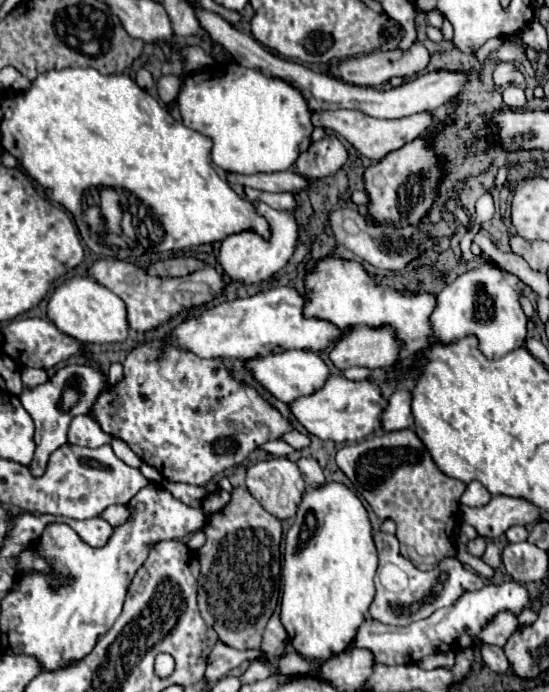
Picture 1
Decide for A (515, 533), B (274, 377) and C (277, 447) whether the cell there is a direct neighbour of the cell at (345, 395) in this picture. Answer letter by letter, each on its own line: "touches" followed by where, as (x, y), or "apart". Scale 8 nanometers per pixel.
A: apart
B: touches (314, 391)
C: apart

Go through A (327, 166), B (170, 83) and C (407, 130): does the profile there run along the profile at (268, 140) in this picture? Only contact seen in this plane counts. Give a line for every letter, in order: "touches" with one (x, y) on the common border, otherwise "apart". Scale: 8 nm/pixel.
A: touches (300, 153)
B: touches (177, 94)
C: touches (311, 120)

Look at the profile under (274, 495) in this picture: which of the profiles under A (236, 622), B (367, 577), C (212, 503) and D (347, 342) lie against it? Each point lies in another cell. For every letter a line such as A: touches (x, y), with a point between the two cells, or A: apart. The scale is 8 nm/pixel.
A: touches (260, 503)
B: touches (299, 503)
C: apart
D: apart

